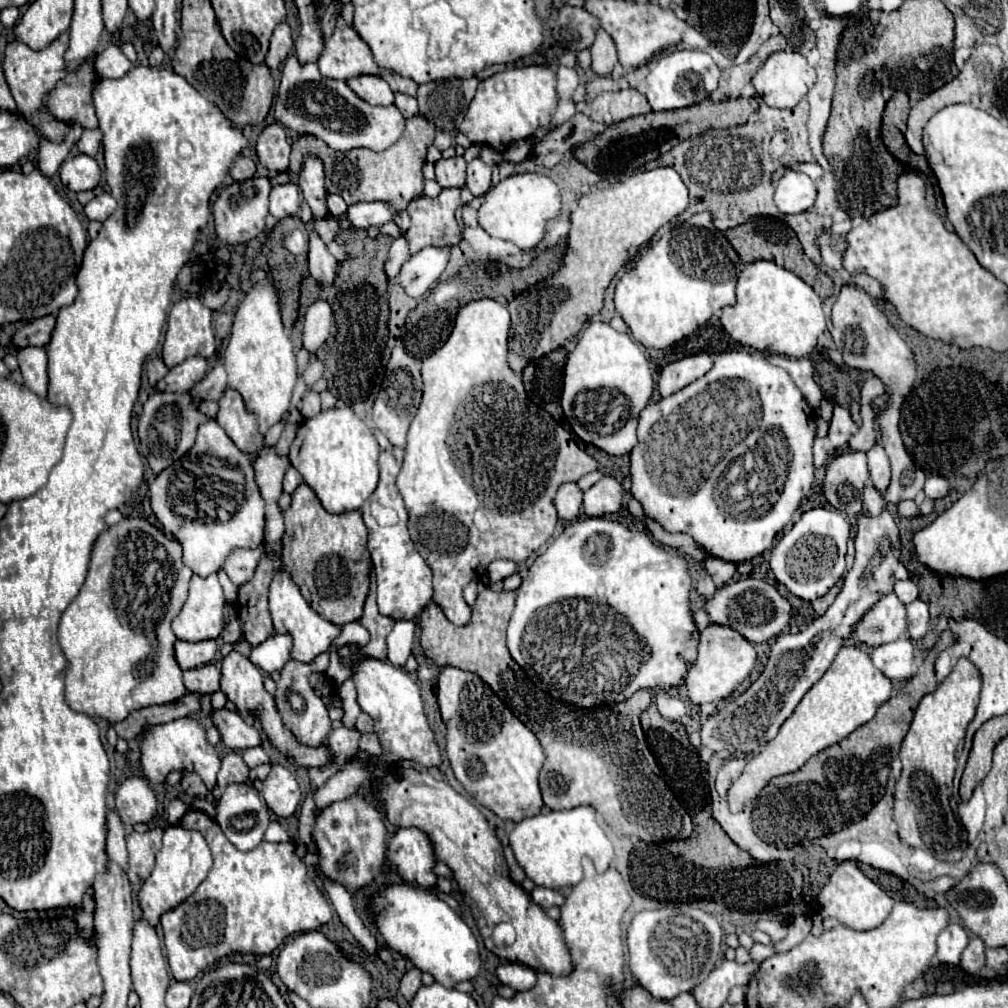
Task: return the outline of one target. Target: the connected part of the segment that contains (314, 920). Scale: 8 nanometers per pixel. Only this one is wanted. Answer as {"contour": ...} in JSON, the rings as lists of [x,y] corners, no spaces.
{"contour":[[[188,810],[180,824],[184,828],[194,828],[204,834],[208,848],[214,856],[214,866],[212,866],[210,874],[206,876],[206,880],[196,888],[196,892],[190,898],[186,898],[174,910],[168,910],[160,916],[168,964],[170,964],[170,970],[176,980],[184,980],[184,982],[194,980],[198,976],[198,972],[202,972],[206,968],[214,968],[220,960],[234,956],[234,954],[256,954],[256,956],[270,954],[290,934],[306,932],[306,930],[320,930],[322,924],[332,920],[330,902],[316,888],[314,880],[306,872],[306,866],[294,854],[292,842],[262,840],[256,848],[252,848],[248,852],[240,852],[224,836],[220,826],[204,812]]]}

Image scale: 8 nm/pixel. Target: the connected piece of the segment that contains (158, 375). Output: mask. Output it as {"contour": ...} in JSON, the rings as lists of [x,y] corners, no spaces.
{"contour":[[[150,358],[146,362],[146,374],[148,374],[148,380],[152,386],[158,384],[158,380],[162,380],[166,374],[168,374],[168,366],[162,364],[162,358]]]}

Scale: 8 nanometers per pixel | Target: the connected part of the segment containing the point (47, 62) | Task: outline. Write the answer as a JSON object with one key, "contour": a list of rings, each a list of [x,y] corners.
{"contour":[[[68,32],[60,34],[46,50],[40,50],[40,52],[30,50],[22,42],[8,44],[4,54],[4,74],[10,86],[10,92],[16,100],[18,112],[26,112],[26,116],[34,116],[34,112],[38,112],[38,104],[42,104],[42,96],[50,92],[50,88],[54,88],[54,80],[58,80],[58,76],[62,76],[64,72],[62,56],[66,48],[68,48]]]}

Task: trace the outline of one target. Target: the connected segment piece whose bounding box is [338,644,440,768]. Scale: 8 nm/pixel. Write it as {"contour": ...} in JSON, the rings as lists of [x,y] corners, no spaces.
{"contour":[[[346,644],[338,648],[340,660],[352,670],[352,682],[356,686],[358,704],[374,720],[374,732],[380,738],[384,754],[392,754],[394,760],[412,760],[424,768],[440,766],[440,752],[434,742],[434,734],[424,716],[422,698],[416,682],[410,674],[388,660],[376,660],[362,654],[356,644]]]}

